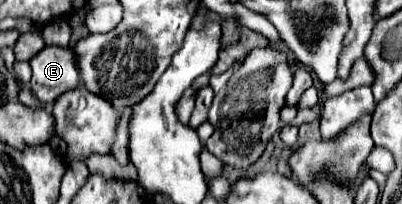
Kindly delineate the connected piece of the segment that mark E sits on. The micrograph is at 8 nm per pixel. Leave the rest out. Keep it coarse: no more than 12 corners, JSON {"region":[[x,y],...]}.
{"region":[[46,46],[32,60],[32,92],[52,104],[78,86],[70,48]]}

